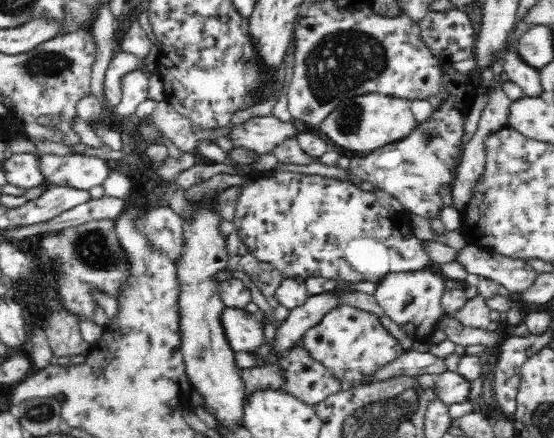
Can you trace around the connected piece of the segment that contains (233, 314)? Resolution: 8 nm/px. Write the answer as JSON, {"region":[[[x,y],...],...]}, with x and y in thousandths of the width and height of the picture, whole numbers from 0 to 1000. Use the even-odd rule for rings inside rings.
{"region":[[[406,701],[395,735],[421,806],[457,804],[477,788],[477,737],[469,715],[455,717],[442,705]]]}

